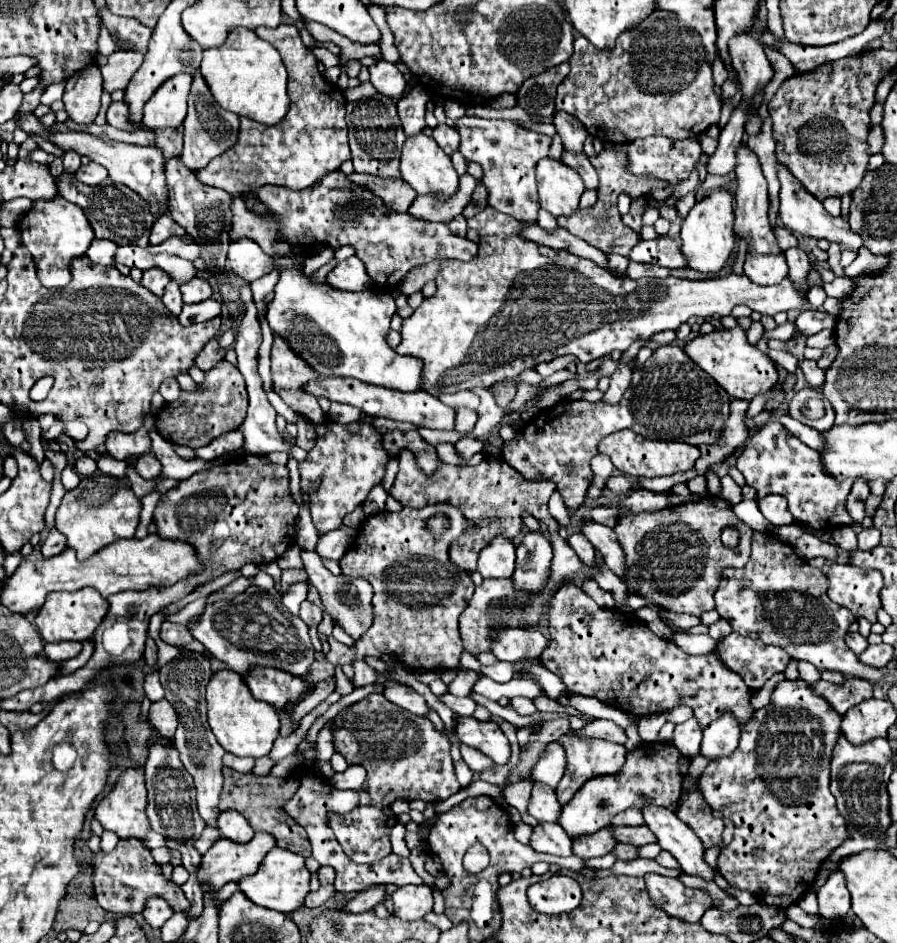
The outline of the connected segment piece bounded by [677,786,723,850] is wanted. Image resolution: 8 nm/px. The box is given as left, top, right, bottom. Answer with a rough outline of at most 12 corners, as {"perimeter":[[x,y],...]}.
{"perimeter":[[697,786],[683,794],[677,816],[705,850],[721,844],[723,820]]}

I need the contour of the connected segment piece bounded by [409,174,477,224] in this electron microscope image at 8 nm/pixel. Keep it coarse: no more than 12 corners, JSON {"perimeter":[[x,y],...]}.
{"perimeter":[[461,176],[459,192],[447,202],[417,196],[409,206],[413,218],[451,222],[471,202],[477,180]]}

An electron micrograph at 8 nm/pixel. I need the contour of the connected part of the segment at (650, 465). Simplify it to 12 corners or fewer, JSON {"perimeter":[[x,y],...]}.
{"perimeter":[[619,430],[599,442],[633,478],[693,468],[699,448]]}

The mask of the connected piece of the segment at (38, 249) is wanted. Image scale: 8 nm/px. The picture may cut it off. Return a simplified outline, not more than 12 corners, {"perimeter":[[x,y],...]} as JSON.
{"perimeter":[[61,196],[33,202],[21,242],[47,288],[71,282],[93,240],[83,210]]}

